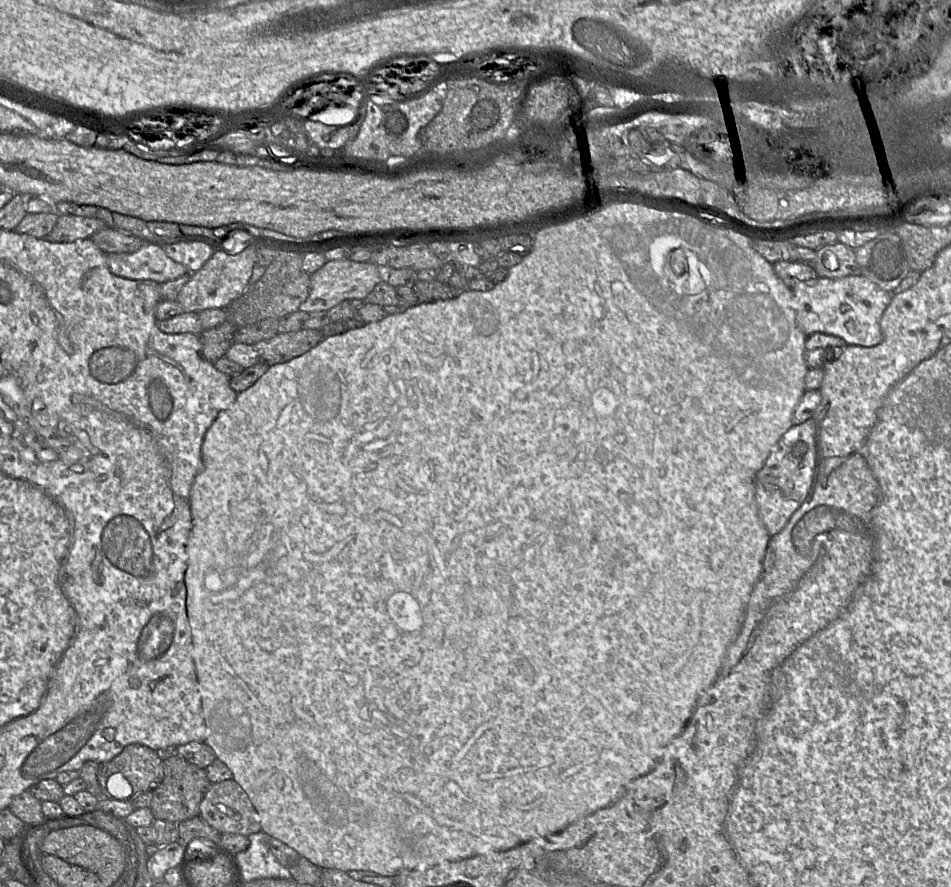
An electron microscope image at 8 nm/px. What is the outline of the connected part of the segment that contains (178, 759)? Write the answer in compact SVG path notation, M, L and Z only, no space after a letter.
M176 752L163 754L164 778L152 789L150 809L155 819L181 822L200 814L200 803L211 784L206 770L200 768Z

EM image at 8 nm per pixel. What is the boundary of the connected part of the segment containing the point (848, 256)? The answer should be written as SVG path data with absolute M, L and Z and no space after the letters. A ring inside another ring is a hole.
M836 242L816 251L812 267L818 277L843 278L860 275L860 266L856 261L854 249Z

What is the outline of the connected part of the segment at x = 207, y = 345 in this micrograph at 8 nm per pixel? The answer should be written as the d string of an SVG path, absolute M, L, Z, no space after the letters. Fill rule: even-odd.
M228 321L216 327L203 330L199 334L202 344L202 357L213 364L225 356L228 349L234 343L235 330L236 327Z

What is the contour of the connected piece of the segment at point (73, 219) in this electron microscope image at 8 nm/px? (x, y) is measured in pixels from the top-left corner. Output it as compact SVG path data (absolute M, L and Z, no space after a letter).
M63 215L58 217L51 232L43 239L54 243L73 242L90 238L94 233L106 227L106 224L97 218Z

